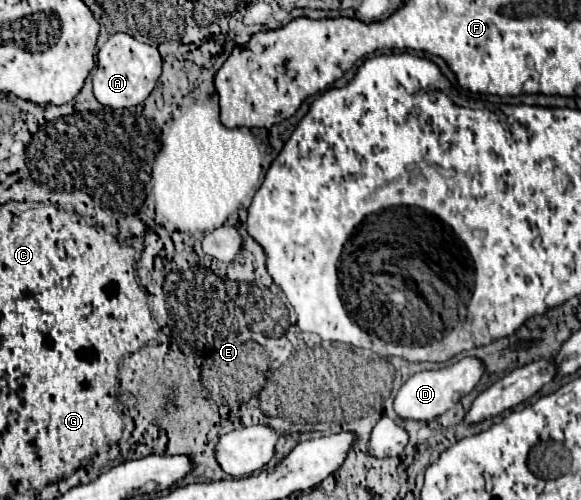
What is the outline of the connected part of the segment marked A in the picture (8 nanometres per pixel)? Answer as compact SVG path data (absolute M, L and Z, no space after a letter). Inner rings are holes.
M114 34L98 52L98 66L94 70L94 96L100 104L116 108L132 108L146 100L154 90L158 76L162 72L160 54L156 48L134 40L128 34Z

